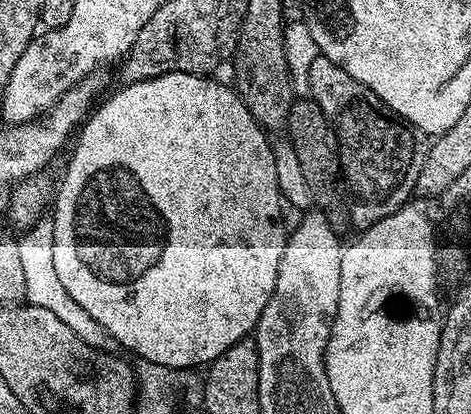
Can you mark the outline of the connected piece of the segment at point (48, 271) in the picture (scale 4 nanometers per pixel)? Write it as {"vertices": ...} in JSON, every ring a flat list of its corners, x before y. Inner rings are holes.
{"vertices":[[42,219,30,229,24,230,16,238,19,247,19,259,22,262,23,275,26,279,25,301,28,304,46,307,47,310,54,312,85,343,103,349,110,344,111,338,101,323,91,318,91,315,84,311,79,303,68,294,63,282,59,279,59,274,55,268,55,243,53,242,53,222,49,219]]}

